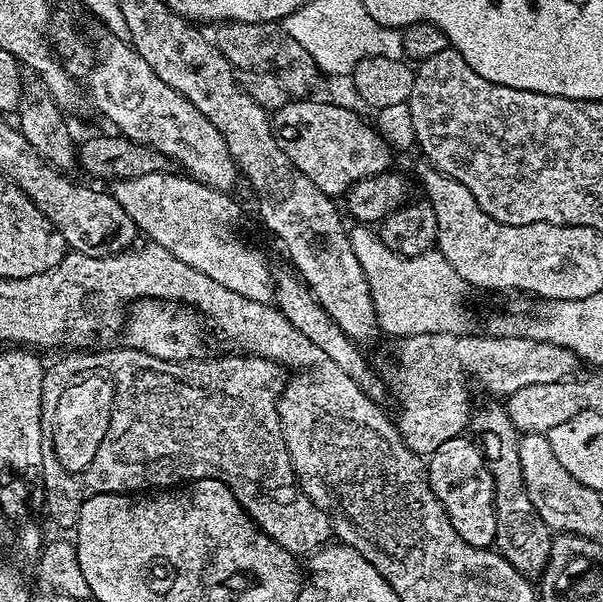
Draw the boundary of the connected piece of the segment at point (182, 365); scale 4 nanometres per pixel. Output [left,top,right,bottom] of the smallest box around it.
[43,346,334,554]

